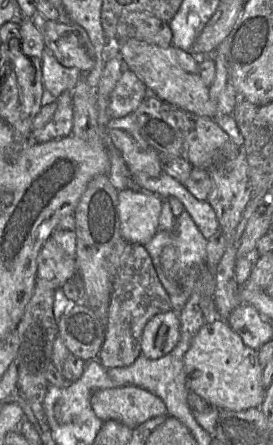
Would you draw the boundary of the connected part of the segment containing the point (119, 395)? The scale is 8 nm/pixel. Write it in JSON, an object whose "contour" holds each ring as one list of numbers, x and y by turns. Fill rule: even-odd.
{"contour":[[137,386,100,389,93,392,91,406,103,422,114,420,129,428,160,415,167,415,166,404,155,394]]}

